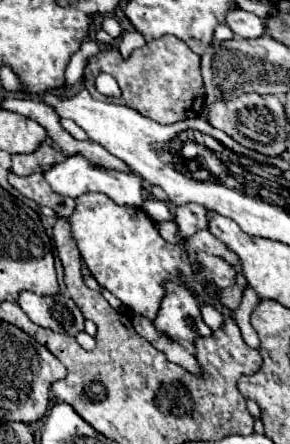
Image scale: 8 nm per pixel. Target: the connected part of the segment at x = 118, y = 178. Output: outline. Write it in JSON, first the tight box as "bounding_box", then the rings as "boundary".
{"bounding_box":[45,156,143,208],"boundary":[[[67,156],[63,162],[55,164],[49,172],[45,172],[45,182],[59,196],[79,198],[85,192],[101,192],[119,206],[133,206],[133,208],[141,206],[141,182],[143,182],[141,176],[137,176],[135,172],[125,174],[125,172],[115,172],[115,170],[103,170],[99,166],[93,166],[83,156]]]}

